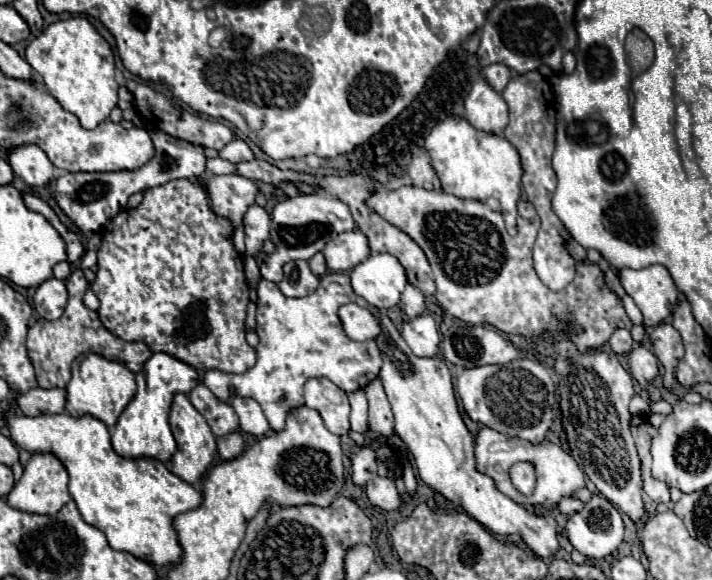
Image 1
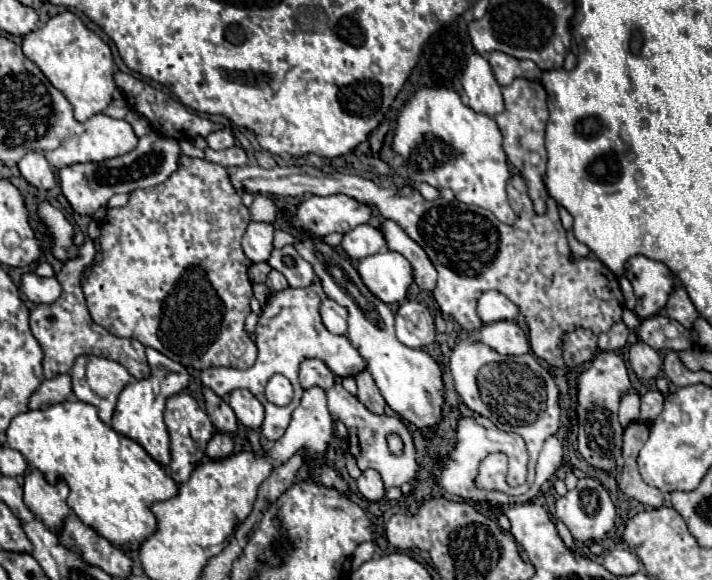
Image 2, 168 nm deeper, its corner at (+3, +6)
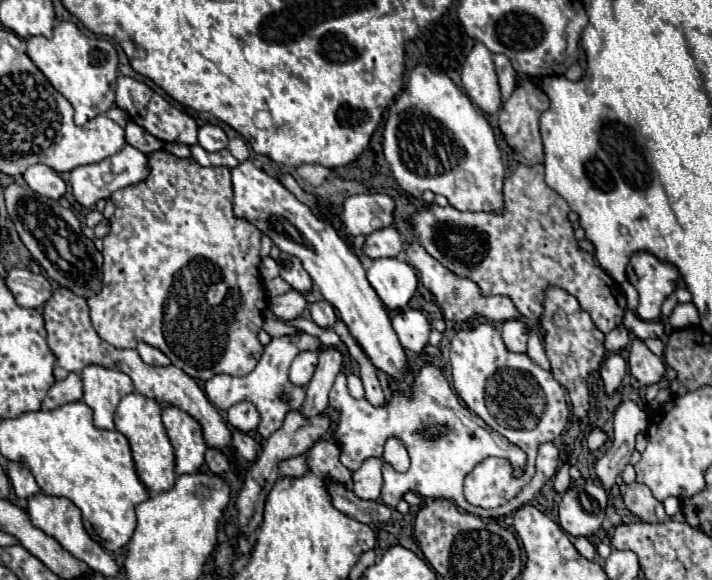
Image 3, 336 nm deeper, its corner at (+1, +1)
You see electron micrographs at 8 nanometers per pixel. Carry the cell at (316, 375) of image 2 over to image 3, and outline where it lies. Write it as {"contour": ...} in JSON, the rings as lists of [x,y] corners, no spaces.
{"contour":[[[300,352],[290,366],[290,382],[296,386],[306,386],[314,374],[314,364],[318,364],[318,352]]]}

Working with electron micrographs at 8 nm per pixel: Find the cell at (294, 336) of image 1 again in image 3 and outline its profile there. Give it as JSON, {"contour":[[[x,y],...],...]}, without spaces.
{"contour":[[[308,334],[272,338],[272,342],[268,346],[264,346],[264,354],[262,354],[260,362],[248,376],[236,378],[236,376],[228,376],[228,374],[218,374],[206,382],[204,392],[210,398],[210,402],[220,410],[228,410],[232,404],[238,404],[244,400],[252,402],[260,414],[258,432],[262,434],[262,438],[268,438],[274,430],[278,430],[282,426],[284,416],[290,410],[300,410],[300,406],[304,402],[304,390],[300,386],[294,386],[288,380],[288,368],[290,368],[292,360],[304,350],[318,350],[318,346],[320,346],[320,340],[314,336],[308,336]]]}

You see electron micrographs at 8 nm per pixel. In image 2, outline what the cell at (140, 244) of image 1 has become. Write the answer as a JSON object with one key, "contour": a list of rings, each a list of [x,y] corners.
{"contour":[[[182,155],[178,171],[166,183],[132,191],[126,207],[108,209],[102,219],[100,251],[104,259],[92,267],[88,281],[82,285],[94,323],[112,335],[130,335],[184,367],[252,367],[256,345],[244,329],[252,299],[252,283],[246,271],[252,261],[248,261],[240,247],[248,223],[250,213],[232,187],[226,169],[206,159]]]}

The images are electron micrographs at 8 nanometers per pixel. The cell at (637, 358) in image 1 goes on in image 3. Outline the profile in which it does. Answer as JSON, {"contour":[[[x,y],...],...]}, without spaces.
{"contour":[[[634,338],[630,344],[630,356],[628,356],[628,364],[630,364],[630,372],[632,376],[642,384],[642,386],[650,386],[656,384],[664,378],[666,372],[666,364],[660,356],[652,354],[648,350],[648,346]]]}

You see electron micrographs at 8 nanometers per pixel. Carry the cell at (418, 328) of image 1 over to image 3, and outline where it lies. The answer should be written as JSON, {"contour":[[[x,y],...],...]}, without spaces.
{"contour":[[[404,308],[392,318],[394,332],[400,338],[400,344],[406,350],[412,352],[422,352],[422,348],[428,344],[428,334],[430,334],[430,322],[420,310]]]}

